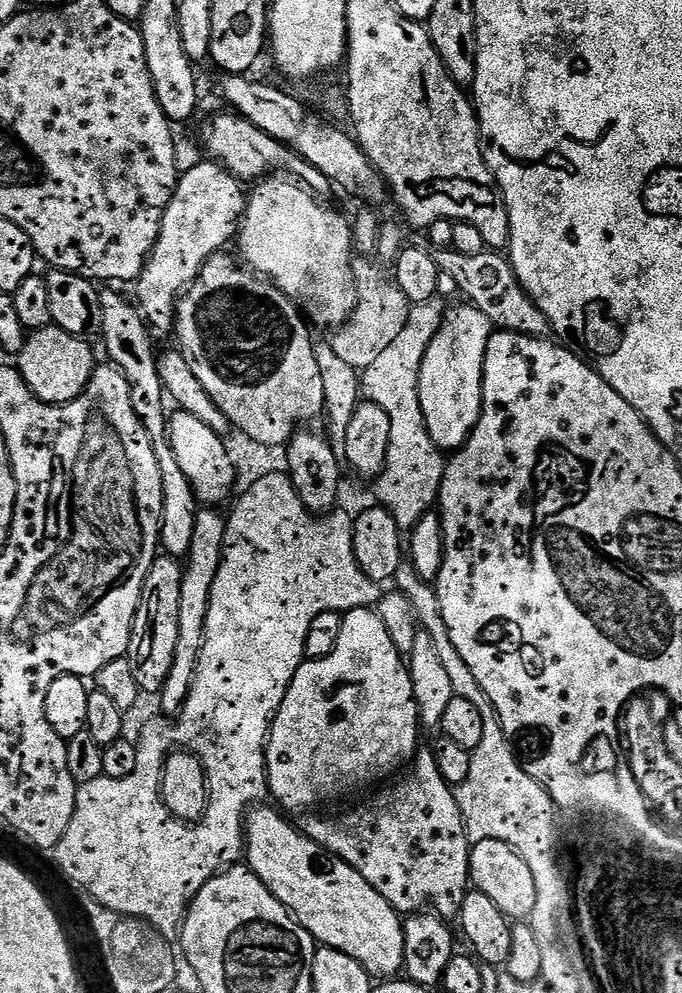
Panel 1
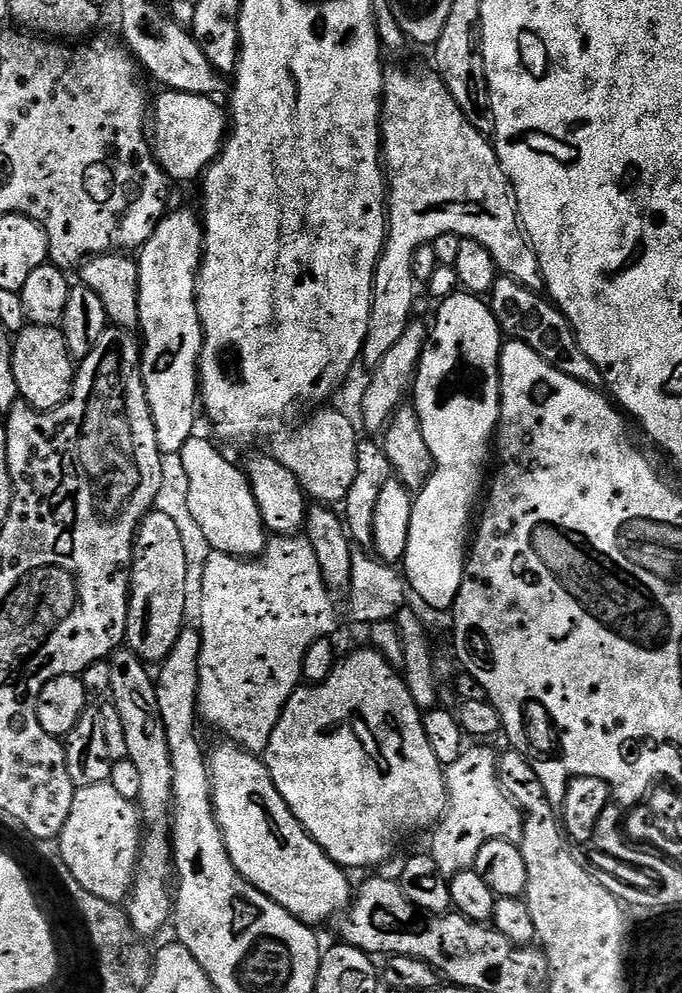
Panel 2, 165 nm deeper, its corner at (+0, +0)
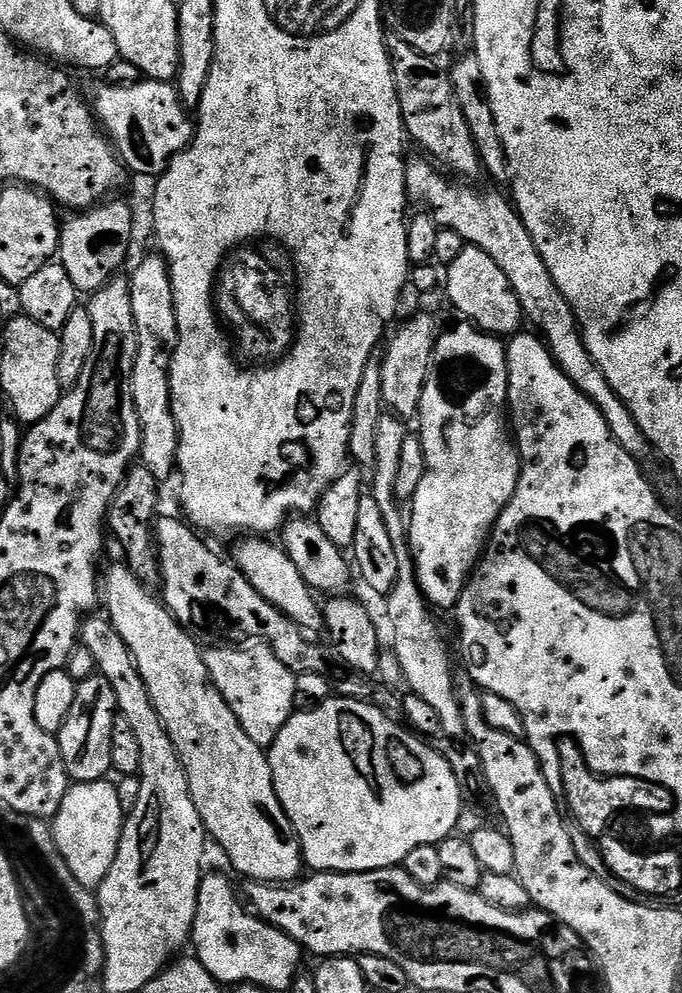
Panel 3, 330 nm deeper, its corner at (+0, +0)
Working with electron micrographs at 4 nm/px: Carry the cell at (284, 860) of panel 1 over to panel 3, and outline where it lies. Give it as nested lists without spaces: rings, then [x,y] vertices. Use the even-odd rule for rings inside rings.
[[[123,563],[114,565],[105,576],[103,573],[102,588],[108,591],[106,615],[118,634],[122,634],[122,642],[130,646],[138,674],[142,674],[142,682],[146,682],[150,702],[154,702],[154,710],[158,710],[158,718],[164,723],[166,734],[170,734],[170,742],[174,742],[174,750],[188,776],[188,789],[204,823],[205,833],[220,843],[229,862],[242,875],[248,876],[244,878],[249,881],[273,886],[295,881],[301,875],[300,868],[305,867],[304,854],[300,851],[294,826],[274,790],[265,749],[257,746],[250,734],[242,730],[234,710],[226,698],[222,698],[218,686],[214,686],[204,661],[204,652],[196,645],[193,633],[178,623],[163,603],[157,597],[155,600],[145,584]]]

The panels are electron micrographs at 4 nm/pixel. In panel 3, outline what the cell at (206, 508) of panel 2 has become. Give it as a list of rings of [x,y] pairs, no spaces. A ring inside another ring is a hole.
[[[268,538],[241,540],[244,541],[236,548],[234,563],[240,573],[248,579],[250,586],[254,586],[254,590],[258,590],[258,594],[262,594],[262,598],[266,598],[266,602],[278,606],[278,610],[282,610],[282,614],[286,614],[291,620],[298,622],[301,628],[305,630],[320,628],[322,624],[321,601],[315,600],[317,597],[314,595],[313,589],[309,588],[308,583],[302,578],[302,574],[298,574],[298,566],[294,566],[294,562],[290,562],[283,547],[279,543],[271,544],[268,541],[271,539]]]

